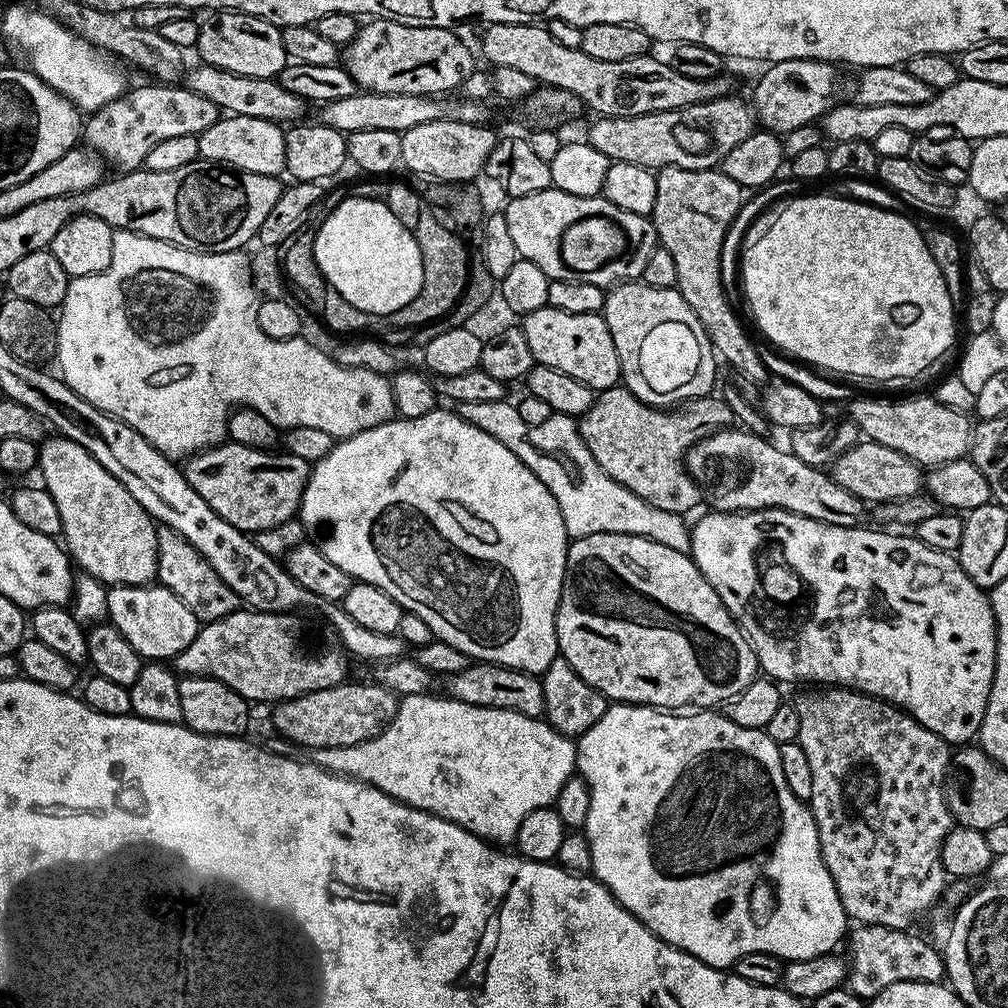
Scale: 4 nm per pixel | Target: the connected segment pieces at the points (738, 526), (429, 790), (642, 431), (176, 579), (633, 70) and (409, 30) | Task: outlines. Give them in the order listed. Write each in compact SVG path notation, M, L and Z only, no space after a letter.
M763 508L757 512L717 512L709 511L709 516L701 518L697 524L691 525L692 546L690 555L692 561L698 566L698 570L702 570L702 574L706 578L706 582L710 582L710 586L714 586L714 590L718 594L718 598L722 598L722 602L728 607L728 613L736 619L736 624L748 637L748 641L752 644L752 649L756 655L756 663L759 671L765 677L771 678L777 682L785 682L784 680L813 680L816 686L832 686L840 685L845 688L853 689L857 692L866 692L869 696L876 696L879 700L887 700L890 704L895 704L898 708L903 708L909 712L915 720L922 726L926 726L926 730L934 730L934 734L938 734L950 746L964 746L969 742L975 741L980 734L982 726L982 718L986 714L986 702L990 698L990 686L994 682L994 670L996 669L996 616L992 613L992 601L989 593L982 589L972 581L970 574L966 574L966 570L962 570L959 559L951 552L943 552L942 550L934 550L930 546L926 546L917 540L915 535L895 536L892 530L877 530L872 526L857 526L847 528L846 526L834 526L827 524L821 520L814 518L806 518L802 514L794 514L787 512L781 508Z
M443 695L432 696L405 696L396 705L394 718L388 723L388 727L383 732L379 732L374 738L362 742L358 746L342 746L341 748L301 748L294 747L290 741L283 738L273 739L270 750L282 758L292 758L293 760L307 760L308 763L325 768L327 772L336 772L340 776L351 776L354 780L361 780L363 784L374 786L382 790L387 796L392 796L396 800L401 800L403 804L409 804L412 808L417 808L423 812L429 812L435 816L441 816L447 820L452 820L456 824L461 824L466 830L470 830L476 836L482 836L485 840L496 846L508 846L516 839L516 831L520 829L520 823L530 814L530 810L547 808L555 805L558 798L558 790L566 786L566 782L576 772L576 746L569 737L563 736L561 732L555 732L551 726L543 719L518 714L514 710L498 710L497 708L483 708L482 706L470 706L461 700L445 698Z
M617 386L603 389L578 423L580 436L590 454L594 454L594 462L598 462L614 482L626 486L626 490L638 494L642 502L658 510L688 514L691 508L702 504L702 489L685 468L684 457L698 441L727 429L733 420L727 402L712 394L691 401L687 410L665 410L651 408L629 388Z
M160 526L156 529L156 537L158 538L156 574L159 583L174 594L178 594L178 598L182 598L186 606L190 606L197 620L201 622L221 620L241 607L242 602L236 597L234 590L230 590L230 586L226 586L226 582L222 582L222 578L214 574L214 566L210 566L210 562L206 562L206 558L202 558L202 554L198 554L198 550L194 550L194 546L190 546L190 542L182 538L182 534Z
M540 22L485 28L488 29L480 40L480 52L492 63L492 66L496 68L510 66L513 70L522 70L522 74L530 74L530 78L534 78L537 85L566 90L577 96L585 109L593 108L600 116L637 116L678 110L691 104L721 100L723 96L733 91L732 80L728 74L721 74L714 78L686 78L686 74L678 74L678 70L674 70L667 59L655 60L655 55L652 54L626 58L626 62L598 62L598 58L590 58L590 54L586 54L580 48L562 46L562 42L558 42L558 38L554 38L554 34L550 34L547 27Z
M372 18L361 23L356 37L343 49L342 67L350 74L357 89L378 94L410 94L439 97L452 94L472 71L472 52L455 36L452 28L421 28L415 22L401 22L396 18Z

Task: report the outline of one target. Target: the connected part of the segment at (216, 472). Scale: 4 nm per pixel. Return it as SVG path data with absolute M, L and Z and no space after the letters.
M221 442L187 457L188 465L183 465L182 471L186 482L230 526L255 534L293 519L299 513L304 488L308 485L308 462L289 454L276 454L272 450Z

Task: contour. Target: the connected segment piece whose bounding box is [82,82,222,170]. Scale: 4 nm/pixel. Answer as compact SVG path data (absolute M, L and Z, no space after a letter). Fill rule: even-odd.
M172 82L150 83L154 84L125 91L123 96L119 96L105 108L91 113L83 125L82 136L85 141L88 139L87 147L109 165L117 164L124 168L120 170L139 169L146 154L150 154L150 150L158 142L166 142L166 138L178 138L178 134L199 136L201 132L214 126L216 120L221 119L221 109L216 108L210 98L187 86L177 86Z

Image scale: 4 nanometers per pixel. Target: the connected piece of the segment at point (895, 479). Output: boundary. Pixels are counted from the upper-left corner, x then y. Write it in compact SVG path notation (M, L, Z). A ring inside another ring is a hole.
M867 438L836 457L830 475L835 484L842 486L842 490L850 490L850 494L872 506L906 499L922 488L921 465L906 458L906 454L898 454L898 450L890 450L890 446L882 446Z

